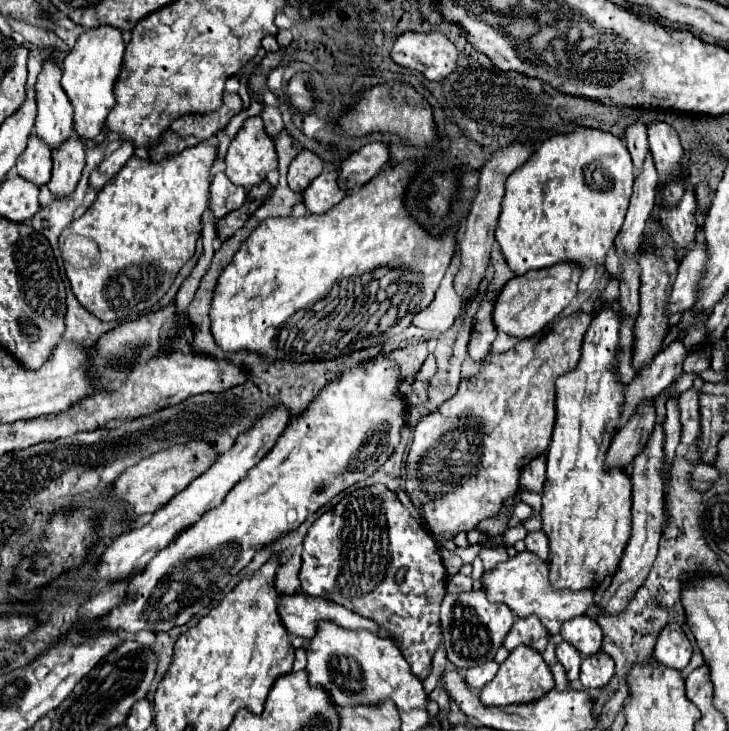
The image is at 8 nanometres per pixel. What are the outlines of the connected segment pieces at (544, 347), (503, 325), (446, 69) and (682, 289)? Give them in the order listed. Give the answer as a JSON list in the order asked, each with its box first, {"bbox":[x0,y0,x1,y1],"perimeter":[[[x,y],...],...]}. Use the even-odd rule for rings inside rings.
[{"bbox":[406,312,594,540],"perimeter":[[[594,312],[564,316],[544,338],[536,342],[534,348],[526,348],[526,340],[520,340],[508,352],[490,354],[488,362],[482,364],[476,376],[462,380],[458,392],[450,400],[418,422],[414,432],[414,448],[410,448],[406,460],[406,492],[416,510],[422,512],[424,524],[436,540],[452,540],[458,532],[470,532],[480,520],[496,516],[504,500],[516,494],[518,478],[520,486],[542,492],[546,480],[546,456],[538,454],[548,450],[554,430],[554,382],[558,376],[576,366],[592,316]]]},{"bbox":[492,262,582,338],"perimeter":[[[564,262],[550,268],[526,272],[524,276],[514,276],[504,284],[494,302],[492,322],[496,330],[516,338],[532,338],[540,334],[576,296],[576,284],[580,280],[580,274],[582,270]]]},{"bbox":[390,32,458,82],"perimeter":[[[406,32],[396,38],[390,56],[398,66],[418,70],[430,82],[444,80],[458,60],[454,44],[440,32]]]},{"bbox":[666,242,706,312],"perimeter":[[[696,242],[692,250],[688,250],[678,266],[678,276],[672,286],[672,292],[666,302],[666,312],[686,312],[696,300],[696,284],[700,280],[700,272],[706,264],[706,246],[704,242]]]}]

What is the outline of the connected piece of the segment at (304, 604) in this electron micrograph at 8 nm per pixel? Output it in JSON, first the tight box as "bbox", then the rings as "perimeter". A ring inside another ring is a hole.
{"bbox":[278,594,388,638],"perimeter":[[[290,594],[282,596],[282,604],[278,604],[278,614],[282,616],[282,626],[300,638],[312,638],[320,620],[336,622],[344,628],[366,628],[380,636],[388,636],[378,624],[368,618],[354,616],[354,612],[334,604],[332,600],[320,596],[306,596],[306,594]]]}

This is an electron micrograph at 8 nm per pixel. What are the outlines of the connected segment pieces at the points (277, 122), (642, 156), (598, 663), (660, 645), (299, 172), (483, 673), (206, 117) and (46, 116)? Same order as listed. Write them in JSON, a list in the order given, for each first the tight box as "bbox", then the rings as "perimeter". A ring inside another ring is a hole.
[{"bbox":[260,100,284,136],"perimeter":[[[260,100],[260,104],[262,104],[262,120],[264,120],[264,128],[266,128],[266,132],[268,132],[268,136],[276,136],[280,130],[284,130],[284,122],[282,122],[282,116],[280,116],[280,110],[276,108],[276,106],[270,106],[270,104],[264,104],[262,100]]]},{"bbox":[626,122,650,174],"perimeter":[[[636,122],[632,126],[626,128],[626,146],[628,146],[628,152],[632,156],[632,162],[634,162],[634,168],[636,168],[636,174],[642,172],[642,164],[646,160],[646,154],[650,152],[648,148],[648,136],[646,136],[646,128],[644,124]]]},{"bbox":[580,652,614,690],"perimeter":[[[596,652],[582,660],[580,682],[584,688],[598,690],[606,686],[612,676],[614,676],[614,660],[610,660],[610,656],[606,656],[604,652]]]},{"bbox":[654,624,692,670],"perimeter":[[[676,624],[666,626],[662,630],[658,642],[656,642],[654,658],[668,668],[682,670],[682,668],[688,666],[690,656],[692,656],[692,646],[690,646],[690,640],[686,638],[686,634],[684,634],[684,640],[682,640],[680,626],[676,626]]]},{"bbox":[288,150,324,194],"perimeter":[[[302,150],[290,164],[290,170],[288,170],[288,186],[302,194],[308,184],[324,170],[324,162],[310,150]]]},{"bbox":[464,660,498,690],"perimeter":[[[490,660],[490,662],[482,664],[482,666],[470,668],[470,670],[466,672],[464,680],[466,680],[466,684],[468,684],[470,688],[480,690],[482,686],[486,686],[486,684],[496,676],[496,672],[498,672],[498,664],[496,664],[494,660]]]},{"bbox":[170,92,242,140],"perimeter":[[[224,92],[224,104],[208,114],[186,114],[170,124],[170,130],[178,136],[196,136],[198,140],[208,140],[216,136],[216,132],[224,130],[232,116],[242,110],[242,100],[238,94]]]},{"bbox":[34,60,74,150],"perimeter":[[[54,60],[44,62],[42,72],[36,82],[38,92],[38,116],[34,134],[50,148],[58,150],[62,142],[70,138],[74,132],[72,126],[72,104],[66,96],[66,92],[60,86],[60,68]]]}]

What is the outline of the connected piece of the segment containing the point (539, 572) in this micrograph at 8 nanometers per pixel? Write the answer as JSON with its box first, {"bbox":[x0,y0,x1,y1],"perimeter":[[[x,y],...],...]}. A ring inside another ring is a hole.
{"bbox":[482,552,594,634],"perimeter":[[[520,552],[506,562],[494,566],[482,576],[482,590],[486,590],[486,596],[490,602],[502,602],[506,604],[518,618],[528,618],[530,614],[538,616],[542,620],[542,626],[550,634],[558,634],[560,626],[574,618],[582,616],[592,604],[594,604],[594,590],[552,590],[548,580],[548,562],[540,560],[532,552]]]}

